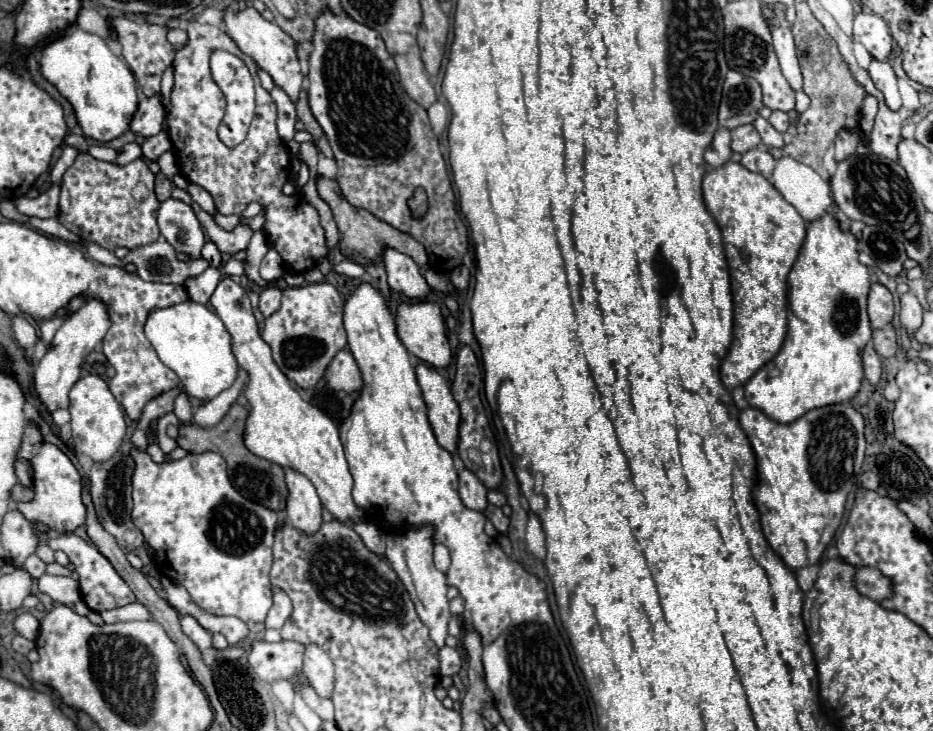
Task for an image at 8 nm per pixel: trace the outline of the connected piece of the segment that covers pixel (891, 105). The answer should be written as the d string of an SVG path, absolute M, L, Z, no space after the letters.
M872 61L868 73L870 73L874 85L878 87L878 91L882 91L888 109L898 111L900 105L902 105L902 101L900 101L900 93L898 93L898 85L896 85L896 75L894 75L890 63Z

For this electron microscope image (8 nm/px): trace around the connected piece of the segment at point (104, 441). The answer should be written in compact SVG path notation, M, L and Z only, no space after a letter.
M98 375L82 377L70 391L70 415L72 415L72 435L76 449L88 455L92 461L106 461L112 457L126 435L126 421L120 403L114 399L108 383Z

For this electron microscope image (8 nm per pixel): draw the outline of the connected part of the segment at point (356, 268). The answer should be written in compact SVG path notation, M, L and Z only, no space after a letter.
M348 259L336 263L334 271L340 273L340 275L346 275L346 277L354 277L354 279L358 279L358 277L364 275L364 267L358 265L358 263L354 263L354 261L348 261Z

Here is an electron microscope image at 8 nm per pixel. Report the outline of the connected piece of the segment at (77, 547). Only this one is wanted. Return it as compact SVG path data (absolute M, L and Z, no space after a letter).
M70 533L70 535L60 535L58 539L50 539L48 545L52 549L62 549L70 563L74 565L76 573L78 573L78 581L80 581L80 593L82 593L82 599L84 603L92 609L92 611L106 611L106 609L116 609L116 607L122 607L122 605L128 605L132 601L136 601L134 593L130 591L130 587L124 583L124 579L114 571L114 567L110 565L110 561L96 549L94 543L88 543L84 541L82 537Z

